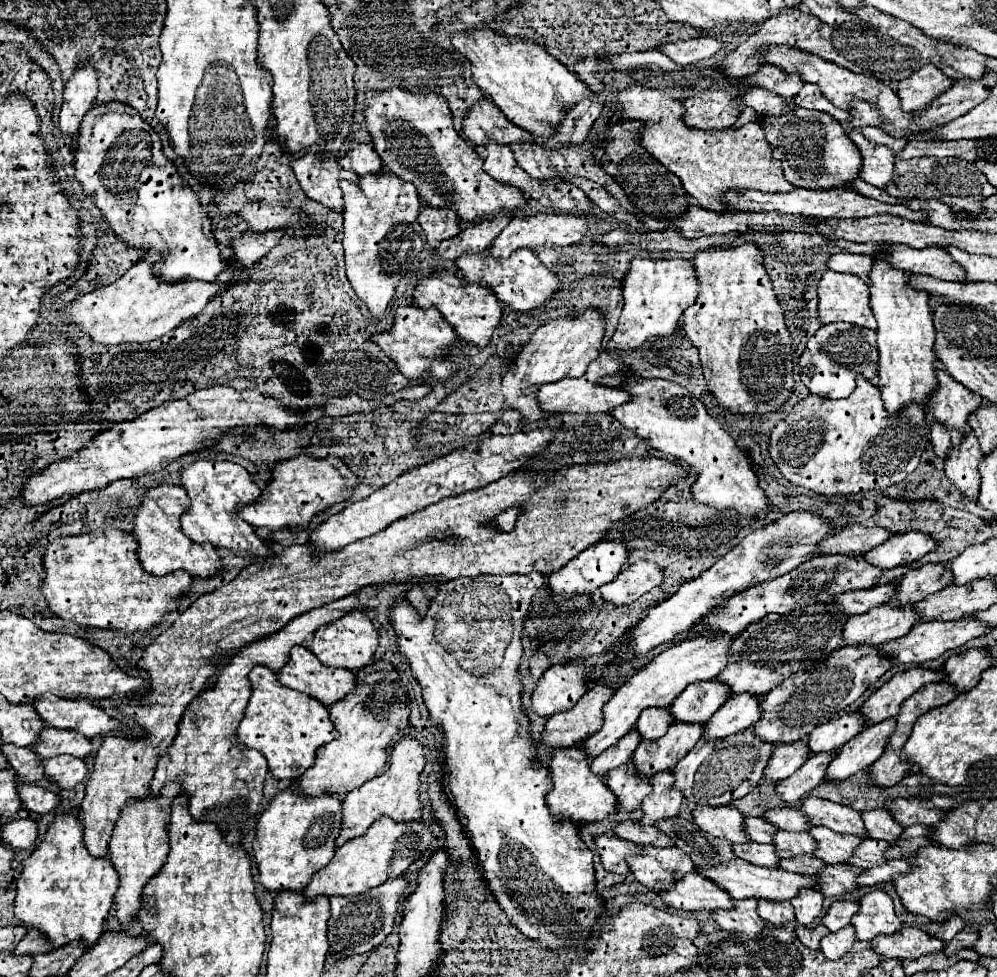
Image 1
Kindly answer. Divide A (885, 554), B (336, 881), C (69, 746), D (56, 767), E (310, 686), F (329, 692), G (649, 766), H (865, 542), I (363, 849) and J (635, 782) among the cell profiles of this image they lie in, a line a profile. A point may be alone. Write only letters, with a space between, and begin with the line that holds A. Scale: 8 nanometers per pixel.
A
B I
C
D
E F
G
H
J

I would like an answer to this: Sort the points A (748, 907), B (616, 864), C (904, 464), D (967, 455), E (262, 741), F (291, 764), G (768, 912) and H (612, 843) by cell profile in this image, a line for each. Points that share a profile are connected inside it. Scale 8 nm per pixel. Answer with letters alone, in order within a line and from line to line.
A
B H
C
D
E F
G

